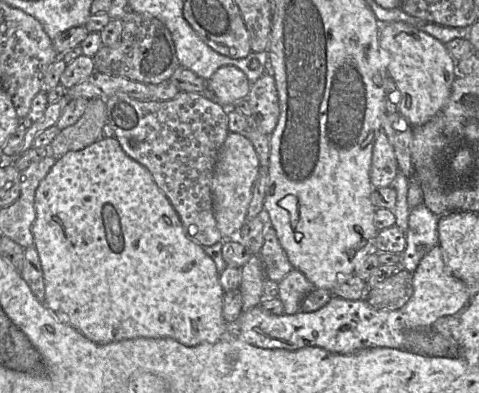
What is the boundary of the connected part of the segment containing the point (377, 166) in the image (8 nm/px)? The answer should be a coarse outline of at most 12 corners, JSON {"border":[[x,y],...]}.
{"border":[[381,129],[372,153],[373,187],[392,186],[399,165]]}

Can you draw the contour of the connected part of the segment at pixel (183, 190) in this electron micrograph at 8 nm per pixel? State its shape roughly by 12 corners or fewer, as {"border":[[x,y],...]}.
{"border":[[116,95],[107,124],[203,247],[227,108]]}

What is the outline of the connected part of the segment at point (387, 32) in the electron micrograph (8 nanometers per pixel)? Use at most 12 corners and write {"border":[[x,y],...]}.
{"border":[[402,21],[381,23],[379,45],[413,127],[447,103],[454,59]]}

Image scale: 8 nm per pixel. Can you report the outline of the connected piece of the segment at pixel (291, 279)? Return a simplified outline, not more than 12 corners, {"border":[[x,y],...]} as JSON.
{"border":[[292,269],[280,282],[285,314],[300,311],[313,283]]}

